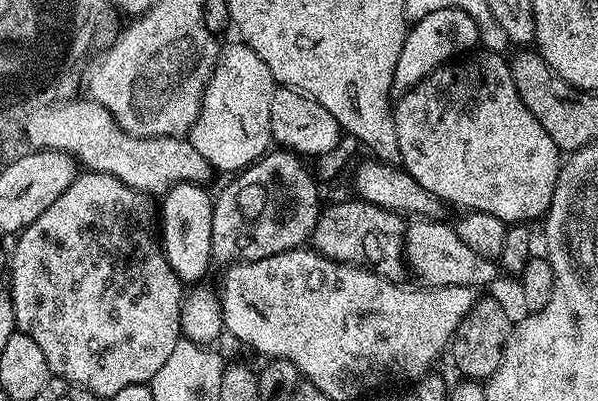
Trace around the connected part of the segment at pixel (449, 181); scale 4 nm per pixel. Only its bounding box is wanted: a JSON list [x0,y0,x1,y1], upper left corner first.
[392,49,562,224]

